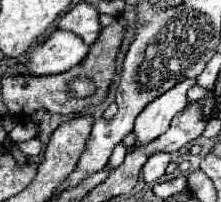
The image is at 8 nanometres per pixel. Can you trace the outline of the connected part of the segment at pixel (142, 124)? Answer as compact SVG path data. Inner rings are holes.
M195 79L181 81L177 87L157 97L153 103L149 103L149 107L145 107L145 111L139 113L139 117L135 119L135 127L133 127L135 147L151 143L153 139L157 139L161 133L169 129L171 119L189 103L187 91L193 85L195 85Z

